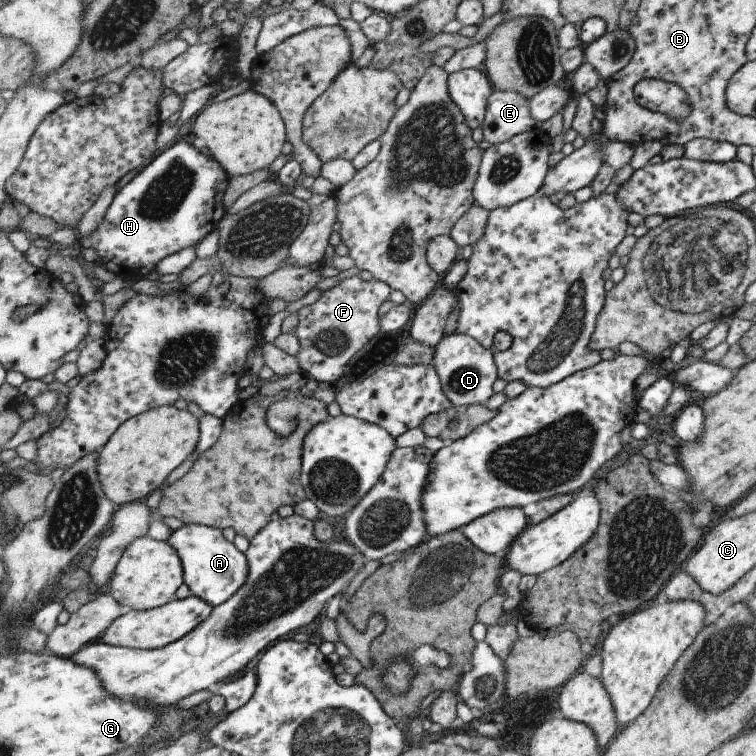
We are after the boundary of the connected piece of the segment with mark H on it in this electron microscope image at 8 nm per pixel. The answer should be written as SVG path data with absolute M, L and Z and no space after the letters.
M186 138L165 147L159 156L114 195L106 215L95 232L90 238L81 238L80 250L94 248L101 265L121 279L129 280L157 272L157 265L164 258L186 248L199 246L205 240L205 236L219 229L220 223L226 217L223 196L229 188L231 178L219 160L213 157L211 152L209 154L203 154Z

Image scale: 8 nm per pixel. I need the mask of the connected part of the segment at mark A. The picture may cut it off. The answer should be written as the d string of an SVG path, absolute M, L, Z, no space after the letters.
M189 523L183 525L166 540L182 557L184 566L184 584L187 585L193 595L206 600L209 604L217 606L229 600L246 583L250 574L250 563L246 553L238 549L234 541L229 542L219 527L210 527L209 525L198 525Z

